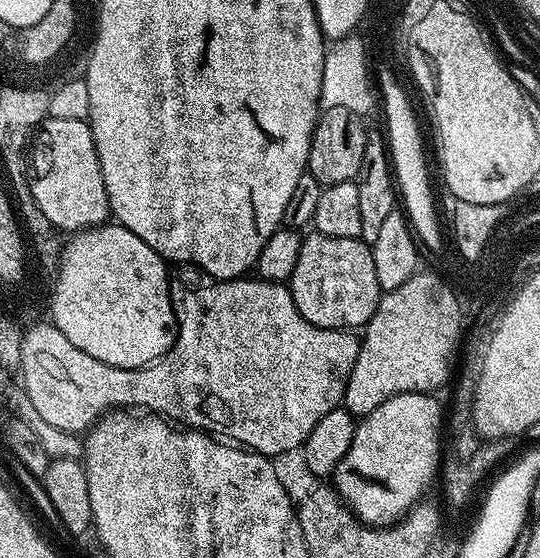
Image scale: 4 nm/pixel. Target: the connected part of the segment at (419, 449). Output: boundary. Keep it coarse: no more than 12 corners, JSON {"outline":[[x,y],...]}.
{"outline":[[398,394],[356,425],[341,500],[390,526],[437,475],[435,395]]}

